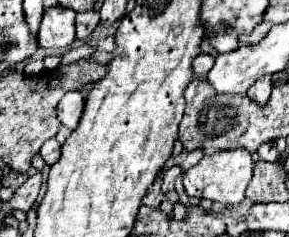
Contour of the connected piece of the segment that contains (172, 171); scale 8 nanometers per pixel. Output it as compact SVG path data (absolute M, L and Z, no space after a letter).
M173 166L173 168L169 168L169 170L163 172L163 186L161 186L161 188L163 188L163 192L165 192L167 196L173 196L173 194L175 194L175 192L173 192L173 190L175 190L175 180L181 176L181 172L183 172L181 166Z

